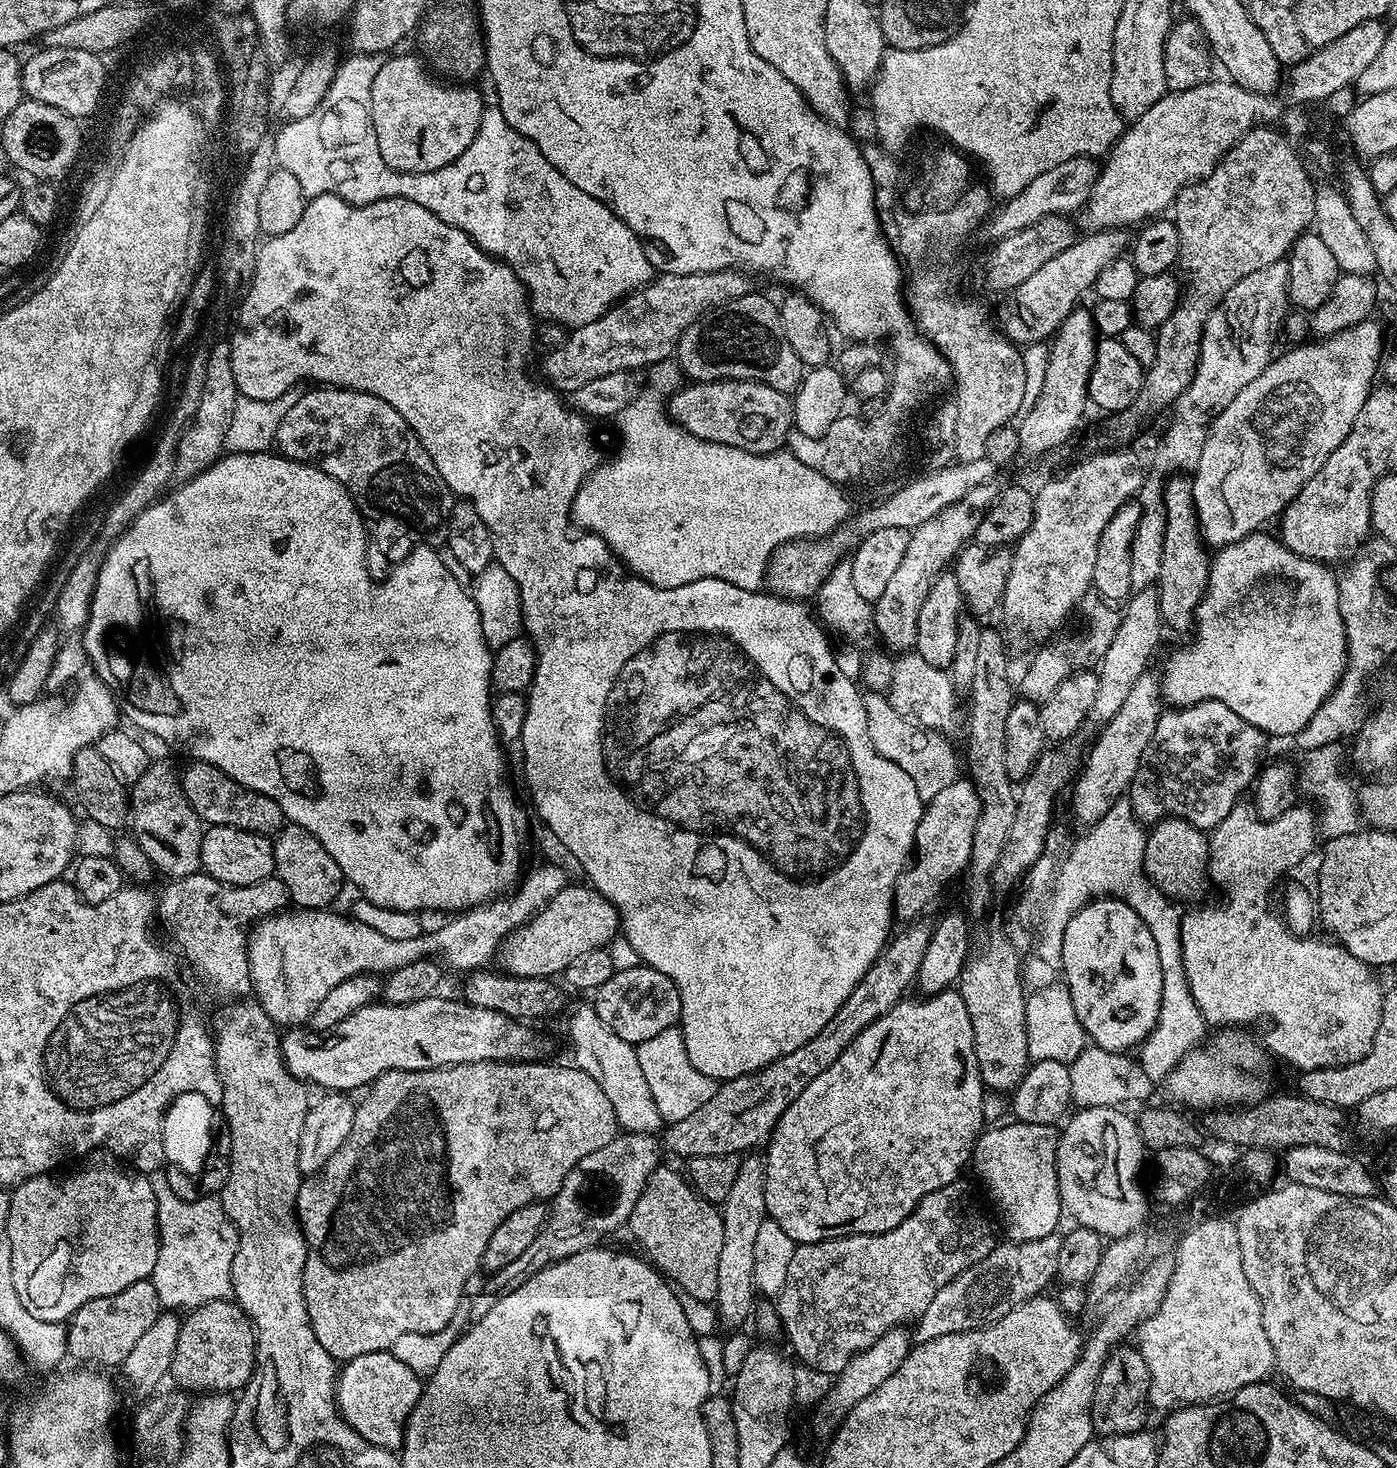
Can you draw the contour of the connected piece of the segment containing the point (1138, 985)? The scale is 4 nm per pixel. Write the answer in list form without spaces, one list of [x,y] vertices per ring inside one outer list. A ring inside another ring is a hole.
[[[1100,898],[1077,910],[1062,938],[1062,980],[1068,985],[1078,1022],[1093,1045],[1116,1053],[1136,1048],[1147,1039],[1156,1025],[1162,1002],[1162,966],[1159,965],[1154,938],[1147,923],[1136,922],[1133,928],[1124,928],[1123,920],[1129,916],[1128,907],[1119,900]]]

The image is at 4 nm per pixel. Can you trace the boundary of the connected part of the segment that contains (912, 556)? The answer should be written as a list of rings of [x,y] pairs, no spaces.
[[[989,482],[976,486],[966,493],[954,505],[942,510],[936,517],[911,529],[906,546],[906,555],[902,558],[898,570],[890,578],[886,590],[874,602],[872,623],[874,632],[880,635],[880,640],[888,649],[896,654],[904,654],[916,647],[918,634],[918,610],[922,610],[922,602],[932,589],[932,582],[945,571],[964,551],[966,545],[975,537],[976,527],[981,516],[988,511],[996,500],[998,488]]]

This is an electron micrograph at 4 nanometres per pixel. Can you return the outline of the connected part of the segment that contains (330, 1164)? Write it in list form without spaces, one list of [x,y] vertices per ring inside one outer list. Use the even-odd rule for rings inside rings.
[[[483,1060],[469,1064],[447,1064],[444,1068],[383,1072],[363,1093],[363,1095],[365,1094],[364,1101],[359,1101],[355,1105],[353,1128],[350,1130],[346,1142],[340,1147],[339,1152],[329,1158],[326,1166],[320,1169],[315,1177],[316,1200],[312,1200],[313,1181],[308,1178],[301,1179],[300,1188],[296,1192],[294,1212],[306,1240],[314,1240],[314,1246],[326,1246],[326,1242],[322,1242],[322,1240],[328,1240],[328,1238],[318,1236],[318,1234],[324,1234],[326,1228],[314,1228],[314,1222],[318,1226],[326,1226],[328,1220],[334,1220],[334,1216],[338,1214],[338,1210],[342,1206],[342,1198],[348,1192],[344,1188],[346,1182],[354,1182],[362,1190],[362,1216],[356,1214],[356,1218],[354,1218],[356,1232],[352,1236],[352,1246],[354,1244],[358,1246],[360,1256],[382,1256],[382,1262],[376,1262],[376,1264],[360,1270],[364,1274],[364,1310],[332,1310],[330,1316],[324,1314],[324,1322],[318,1324],[318,1328],[312,1328],[318,1342],[322,1342],[322,1346],[326,1346],[326,1350],[332,1355],[333,1360],[347,1362],[362,1354],[387,1352],[397,1338],[402,1338],[402,1334],[442,1331],[461,1311],[460,1299],[464,1296],[464,1287],[467,1286],[472,1271],[479,1267],[486,1242],[490,1242],[490,1234],[494,1234],[496,1227],[507,1216],[514,1214],[514,1210],[527,1204],[544,1202],[552,1198],[559,1190],[562,1181],[574,1170],[576,1164],[581,1162],[582,1158],[593,1154],[594,1150],[606,1146],[618,1135],[614,1106],[610,1104],[610,1099],[606,1098],[605,1091],[598,1086],[598,1082],[590,1074],[584,1073],[575,1066],[563,1068],[560,1064],[544,1063]]]

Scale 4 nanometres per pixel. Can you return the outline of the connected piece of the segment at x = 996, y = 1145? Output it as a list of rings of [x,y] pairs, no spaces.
[[[1014,1120],[1012,1124],[1006,1124],[1000,1128],[985,1129],[979,1139],[976,1141],[976,1145],[973,1148],[973,1169],[976,1168],[977,1174],[980,1176],[985,1188],[988,1190],[993,1202],[996,1204],[1004,1222],[1004,1228],[1007,1232],[1005,1234],[1009,1241],[1013,1242],[1026,1242],[1034,1241],[1040,1238],[1048,1236],[1050,1233],[1057,1231],[1059,1227],[1057,1224],[1060,1220],[1060,1216],[1063,1215],[1063,1204],[1060,1200],[1060,1191],[1058,1190],[1057,1182],[1057,1168],[1056,1168],[1056,1150],[1057,1142],[1059,1140],[1059,1133],[1056,1126],[1050,1122],[1039,1122],[1039,1121],[1023,1121]]]

